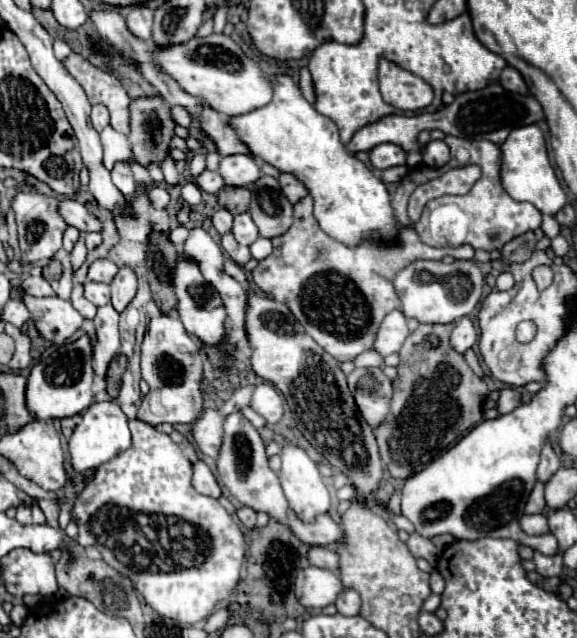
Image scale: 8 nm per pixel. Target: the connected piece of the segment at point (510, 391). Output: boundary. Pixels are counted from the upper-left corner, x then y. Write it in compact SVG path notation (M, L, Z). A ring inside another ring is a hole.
M507 387L507 389L501 391L501 397L499 397L499 401L497 401L497 411L499 411L501 415L511 413L511 411L513 411L515 407L519 407L519 405L521 405L521 393L519 393L517 389Z

